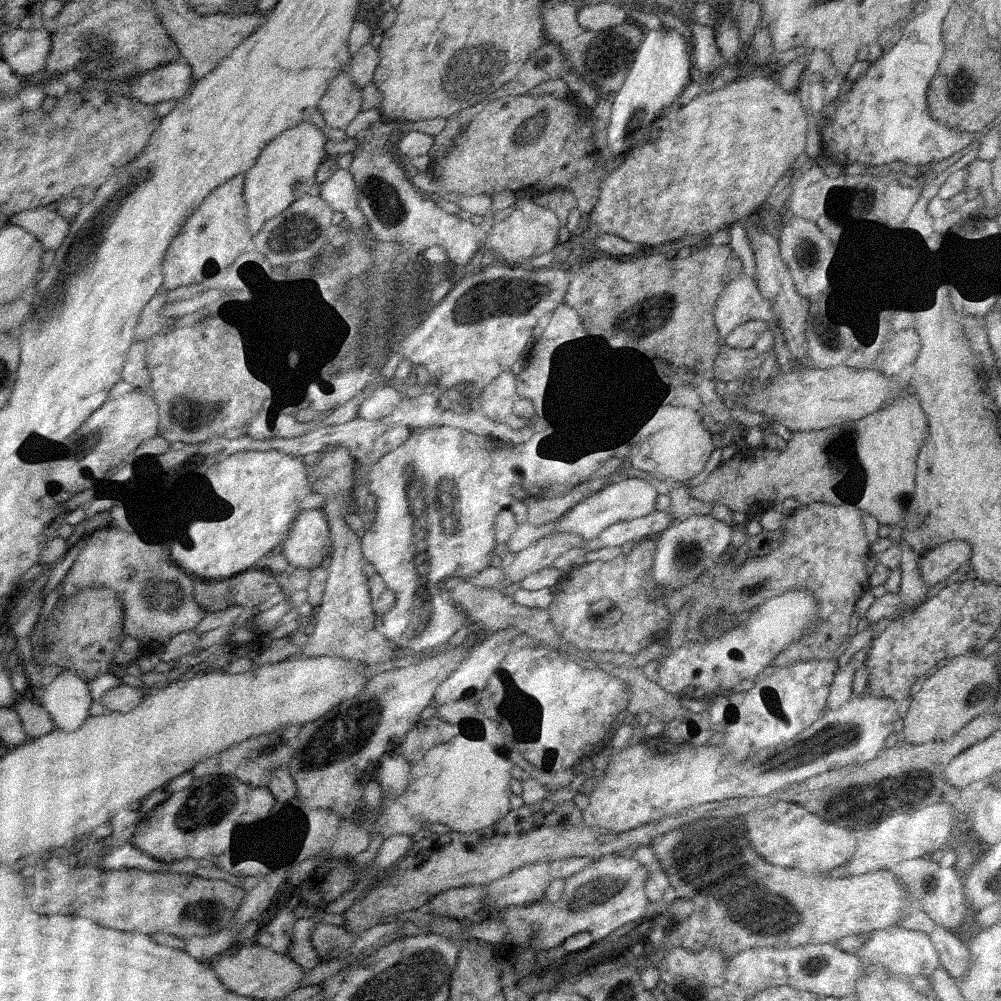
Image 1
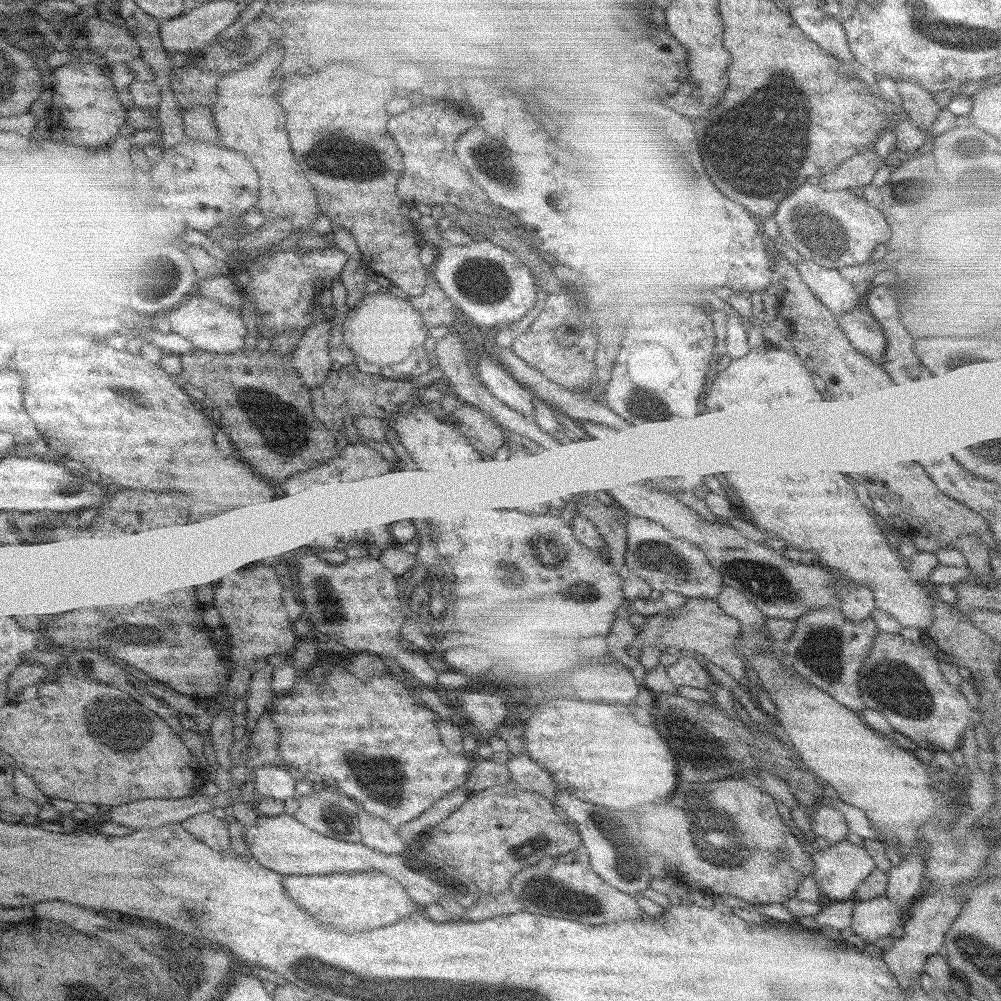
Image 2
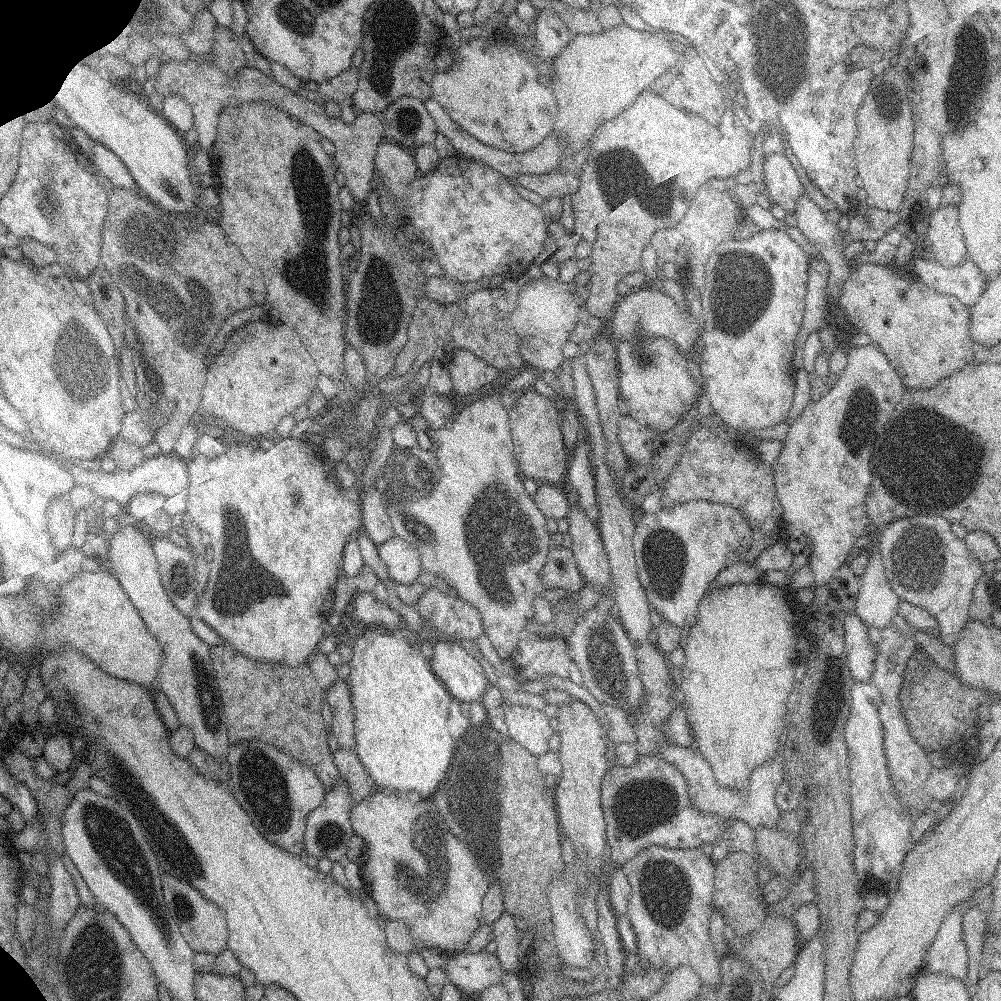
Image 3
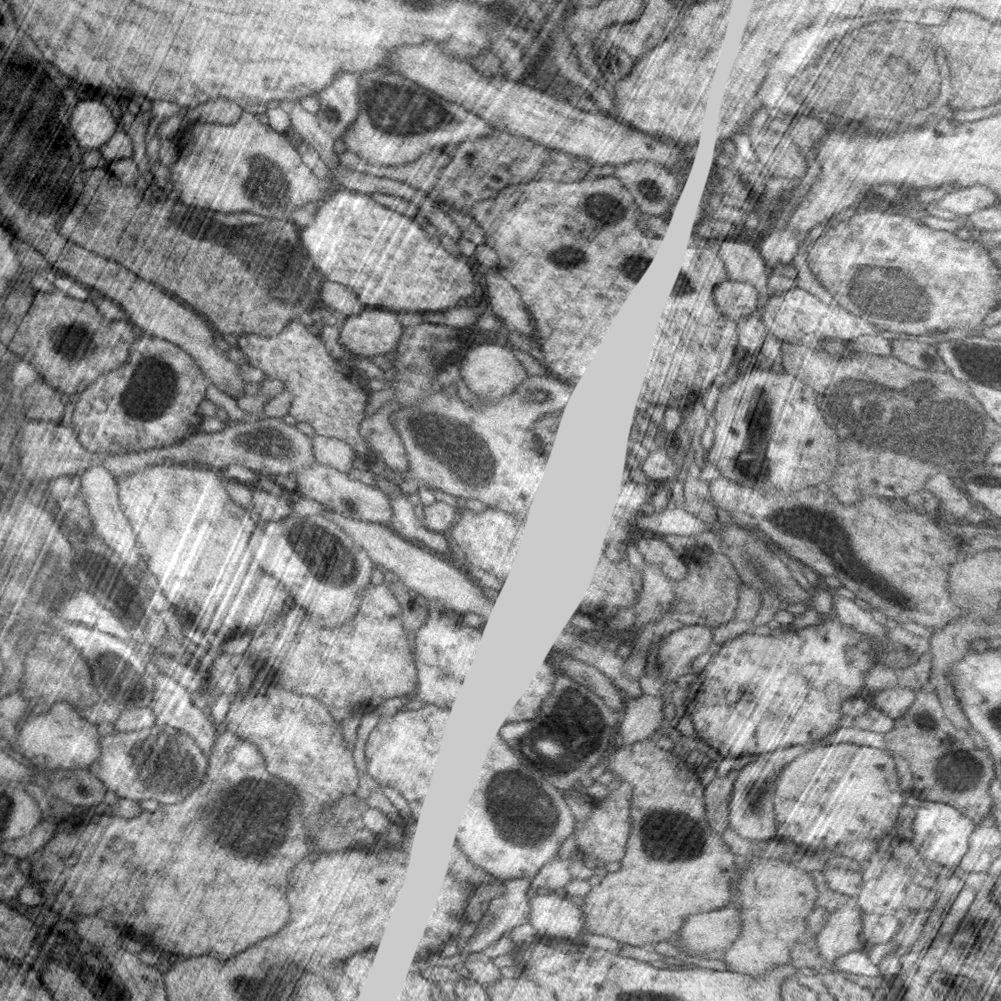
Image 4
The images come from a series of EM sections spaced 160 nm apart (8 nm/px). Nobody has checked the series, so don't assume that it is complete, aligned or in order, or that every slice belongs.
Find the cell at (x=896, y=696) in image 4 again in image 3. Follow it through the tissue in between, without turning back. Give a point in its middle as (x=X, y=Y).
(x=208, y=91)

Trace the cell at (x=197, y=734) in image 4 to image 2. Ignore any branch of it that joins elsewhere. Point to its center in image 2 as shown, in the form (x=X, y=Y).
(x=838, y=295)

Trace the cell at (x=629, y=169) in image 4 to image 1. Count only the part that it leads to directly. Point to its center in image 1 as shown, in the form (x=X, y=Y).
(x=298, y=234)

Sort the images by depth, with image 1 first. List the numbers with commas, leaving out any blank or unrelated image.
1, 2, 3, 4

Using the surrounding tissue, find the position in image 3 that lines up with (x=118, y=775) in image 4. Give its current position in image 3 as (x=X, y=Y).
(x=965, y=579)

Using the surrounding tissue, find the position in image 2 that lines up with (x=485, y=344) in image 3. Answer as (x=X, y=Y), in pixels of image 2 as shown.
(x=369, y=399)

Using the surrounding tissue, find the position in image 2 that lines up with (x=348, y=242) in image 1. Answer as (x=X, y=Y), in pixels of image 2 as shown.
(x=318, y=760)

